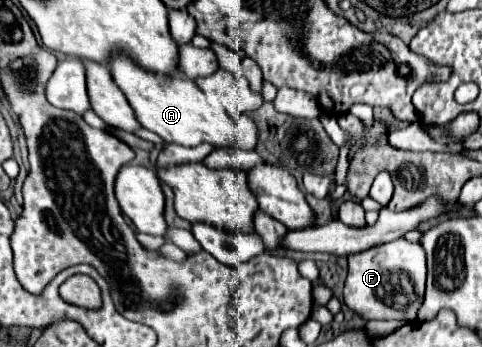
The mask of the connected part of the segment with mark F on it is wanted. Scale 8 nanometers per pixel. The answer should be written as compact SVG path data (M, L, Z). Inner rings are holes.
M398 239L392 243L366 249L366 253L354 253L348 257L348 277L344 285L344 303L366 321L370 319L394 319L416 321L422 307L426 285L426 255L420 243L408 243ZM402 275L412 283L412 293L404 293Z

